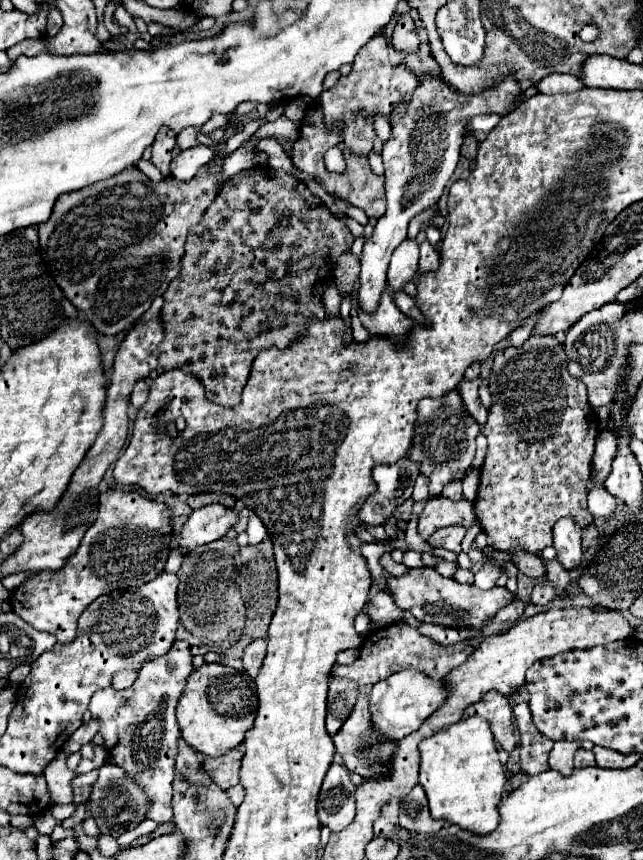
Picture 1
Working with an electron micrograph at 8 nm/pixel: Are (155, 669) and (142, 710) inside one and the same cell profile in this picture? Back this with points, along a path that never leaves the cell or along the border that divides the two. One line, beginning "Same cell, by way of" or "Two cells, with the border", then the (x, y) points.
Same cell, by way of (144, 687)

